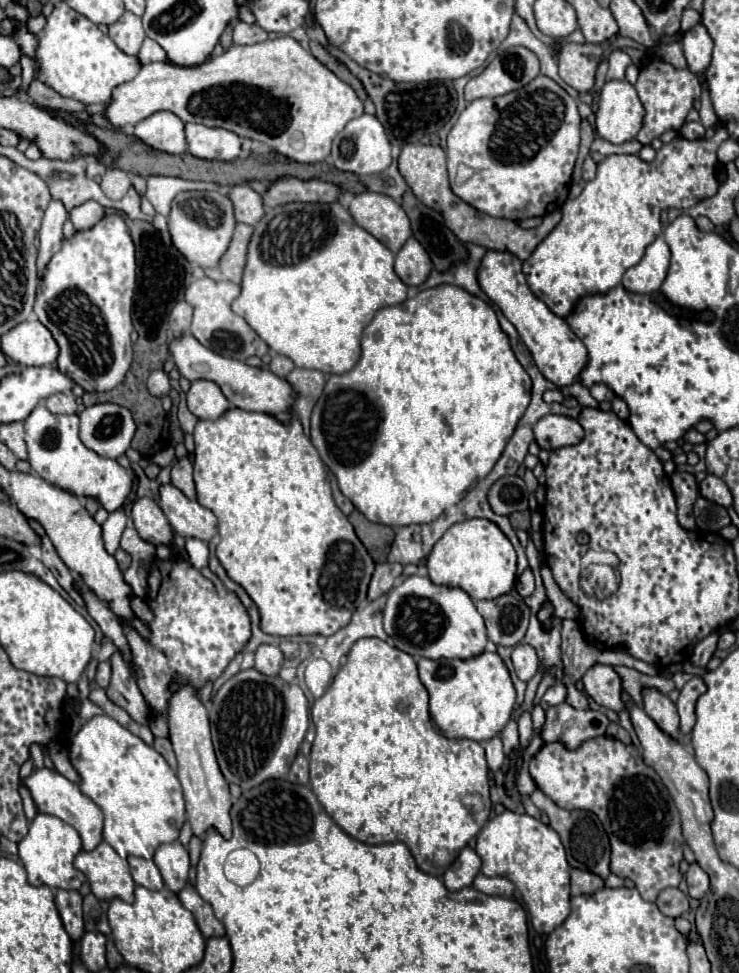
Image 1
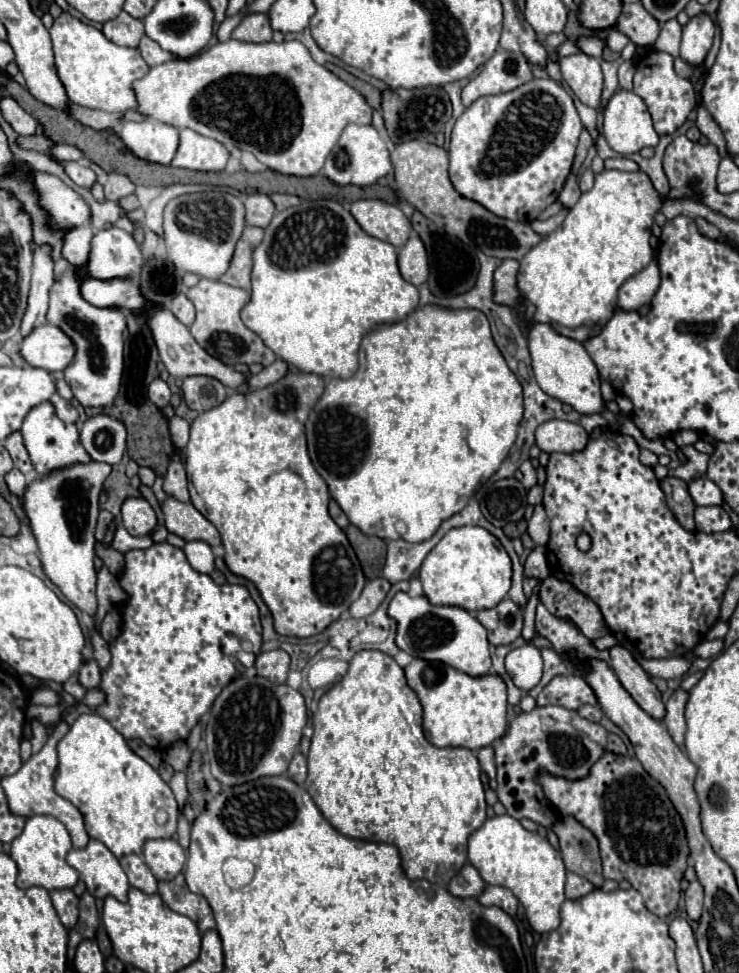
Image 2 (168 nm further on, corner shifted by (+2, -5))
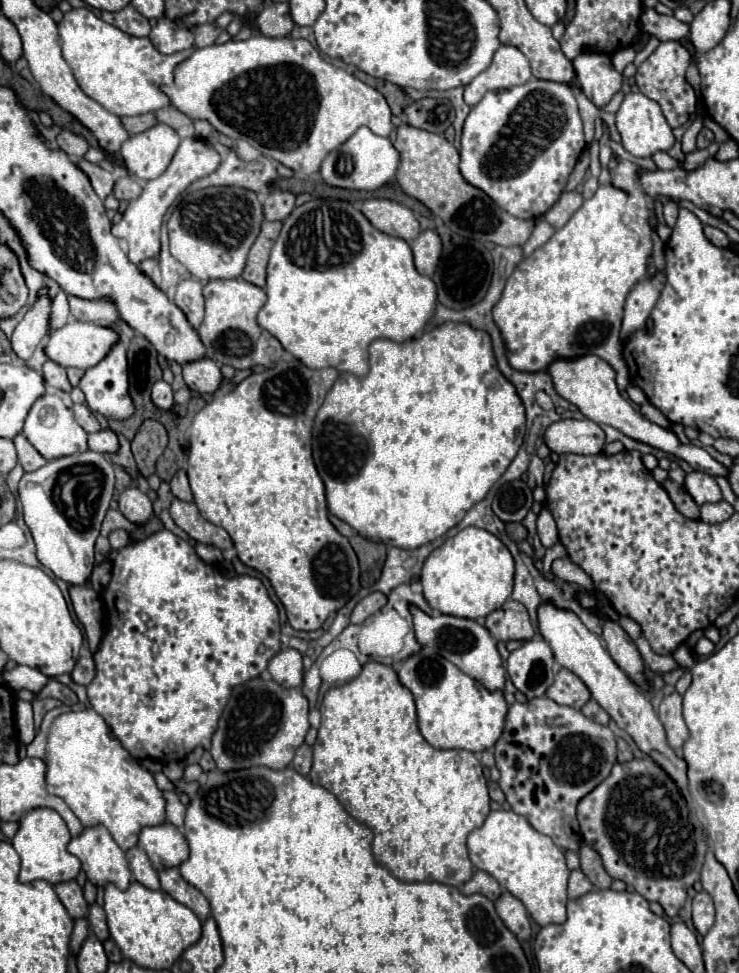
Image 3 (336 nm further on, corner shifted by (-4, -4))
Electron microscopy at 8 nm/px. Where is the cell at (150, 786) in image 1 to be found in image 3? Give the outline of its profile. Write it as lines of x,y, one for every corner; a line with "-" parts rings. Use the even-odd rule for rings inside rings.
91,708
59,714
51,722
45,764
49,794
63,798
83,826
103,824
121,850
137,844
141,828
157,826
165,820
163,792
157,788
153,776
121,744
115,744
107,722

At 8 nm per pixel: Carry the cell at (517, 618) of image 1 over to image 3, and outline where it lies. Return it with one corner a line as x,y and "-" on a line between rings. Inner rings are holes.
507,600
499,610
491,612
485,618
485,628
503,642
509,640
531,640
535,636
535,628
527,614
527,608
515,600

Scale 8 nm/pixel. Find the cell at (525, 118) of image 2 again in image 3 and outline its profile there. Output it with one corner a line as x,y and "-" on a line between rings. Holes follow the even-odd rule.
531,78
527,84
507,90
487,92
483,100
471,108
461,136
461,174
465,180
495,200
515,218
535,220
543,216
561,196
569,174
585,148
583,124
577,112
577,100
569,86

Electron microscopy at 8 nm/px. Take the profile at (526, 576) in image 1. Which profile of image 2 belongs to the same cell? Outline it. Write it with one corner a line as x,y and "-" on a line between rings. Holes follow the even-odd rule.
535,547
525,561
525,577
527,573
549,573
549,565
545,561
545,549

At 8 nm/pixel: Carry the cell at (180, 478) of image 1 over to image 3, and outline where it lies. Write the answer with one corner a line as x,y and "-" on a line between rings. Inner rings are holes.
179,470
169,484
171,484
171,492
173,492
179,500
185,500
185,502
191,502
191,500
193,500
193,494
191,494
189,480
187,480
185,470

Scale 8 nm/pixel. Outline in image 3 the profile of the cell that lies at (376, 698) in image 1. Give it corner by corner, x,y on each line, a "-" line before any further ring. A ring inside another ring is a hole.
367,662
361,670
361,674
357,678
353,678
347,684
329,688
323,696
321,702
321,726
319,726
319,734
317,740
313,744
313,766
309,772
311,782
327,788
329,792
333,792
337,796
337,800
343,804
343,808
347,808
347,812
363,822
365,826
371,828
373,832
373,856
375,860
385,866
395,878
403,880
403,882
423,882
423,880
435,880
447,886
455,886
461,888
471,876
473,876
473,864
467,856
467,836
477,830
483,820
489,814
489,790
487,790
487,782
483,776
483,768
477,760
477,756
473,752
467,750
437,750
433,748
419,732
417,728
417,714
415,714
415,702
413,702
413,694
399,682
397,672
391,666
379,664
379,662

